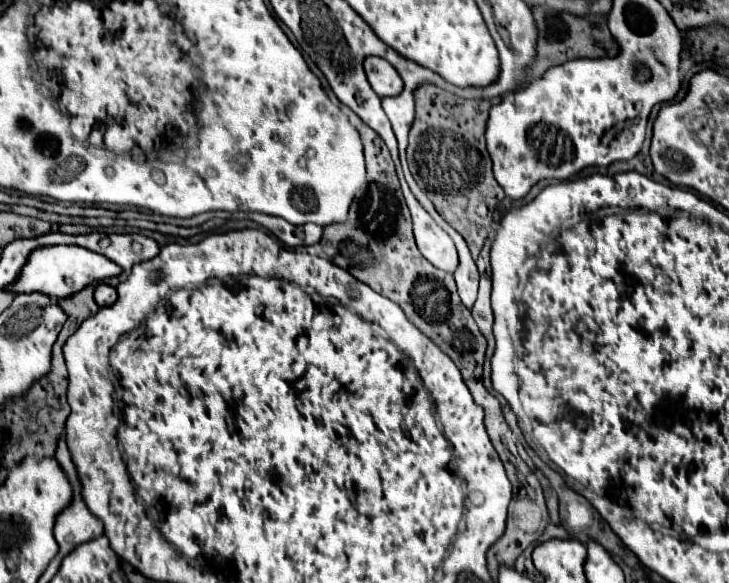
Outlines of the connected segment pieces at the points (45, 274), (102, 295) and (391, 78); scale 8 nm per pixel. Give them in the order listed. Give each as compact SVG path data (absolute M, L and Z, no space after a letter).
M54 245L54 247L36 249L30 255L28 263L24 265L20 279L6 289L12 293L34 293L36 291L36 293L50 295L54 299L66 299L72 293L84 289L86 285L90 285L94 281L102 281L102 279L108 279L108 277L114 277L120 273L122 273L122 269L118 263L108 261L108 257L104 257L96 251L90 251L90 249L84 249L78 245Z
M100 283L100 285L96 287L96 291L94 291L94 299L96 299L96 303L98 303L100 307L106 307L106 305L112 305L112 303L118 299L118 293L116 293L114 287L110 287L110 285L106 285L106 283Z
M368 57L364 61L364 69L368 75L368 81L372 85L372 89L380 95L380 97L396 97L400 95L404 83L400 79L400 75L396 73L396 69L380 59L380 57Z

